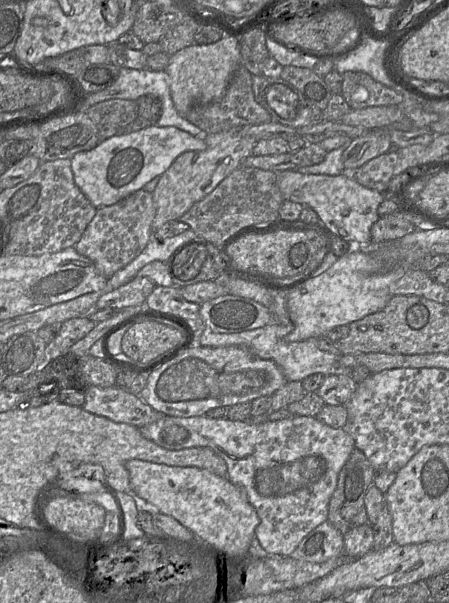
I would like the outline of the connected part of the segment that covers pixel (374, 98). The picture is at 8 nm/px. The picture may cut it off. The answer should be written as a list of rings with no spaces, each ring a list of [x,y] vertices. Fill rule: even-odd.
[[[351,71],[342,74],[341,95],[351,109],[397,106],[405,99],[402,93],[375,81],[368,74]]]

